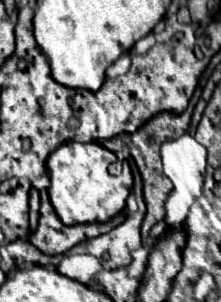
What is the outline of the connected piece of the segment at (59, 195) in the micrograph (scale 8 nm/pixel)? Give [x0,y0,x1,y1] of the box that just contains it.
[47,141,133,225]

